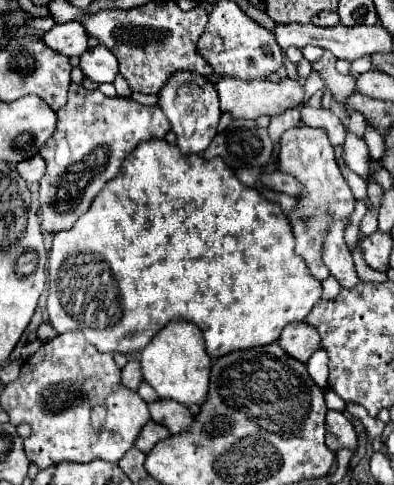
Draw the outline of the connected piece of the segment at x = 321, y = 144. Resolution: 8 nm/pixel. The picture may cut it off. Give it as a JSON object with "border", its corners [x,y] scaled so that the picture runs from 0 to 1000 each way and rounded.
{"border":[[[744,260],[734,264],[718,280],[713,280],[713,313],[708,313],[708,351],[718,351],[723,359],[739,359],[744,367],[754,367],[769,388],[764,388],[764,400],[754,404],[754,421],[744,429],[744,437],[728,445],[734,449],[734,462],[744,470],[744,482],[749,482],[749,524],[759,524],[774,540],[779,540],[779,553],[794,569],[805,569],[805,577],[825,577],[835,569],[835,557],[830,548],[820,544],[820,499],[825,499],[825,482],[830,482],[830,470],[840,462],[840,454],[876,454],[896,441],[901,433],[901,408],[891,400],[891,388],[881,384],[876,367],[865,363],[865,351],[850,334],[850,313],[845,313],[845,301],[825,276],[825,268],[805,268],[805,264],[784,264],[784,260]]]}

